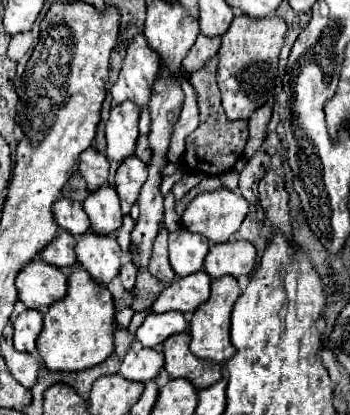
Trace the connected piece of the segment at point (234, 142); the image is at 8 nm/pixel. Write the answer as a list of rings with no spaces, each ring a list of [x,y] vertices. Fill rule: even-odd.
[[[211,58],[211,62],[205,64],[199,72],[191,72],[189,82],[195,86],[199,96],[199,114],[201,124],[199,128],[189,134],[187,138],[187,150],[183,154],[183,164],[191,172],[203,172],[209,176],[219,176],[233,168],[237,158],[241,156],[245,142],[247,142],[247,122],[245,120],[227,120],[223,106],[221,106],[221,92],[215,82],[215,70],[217,70],[217,58]]]

